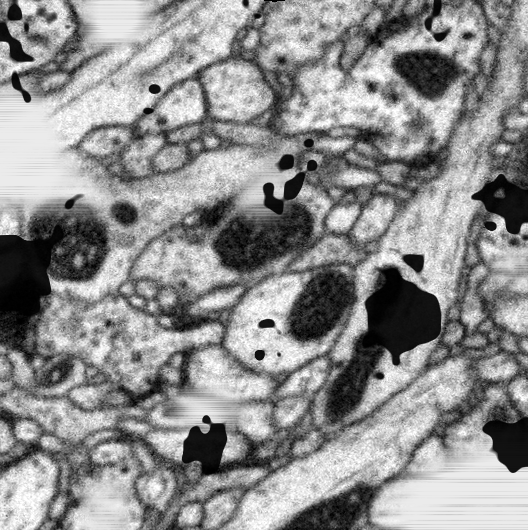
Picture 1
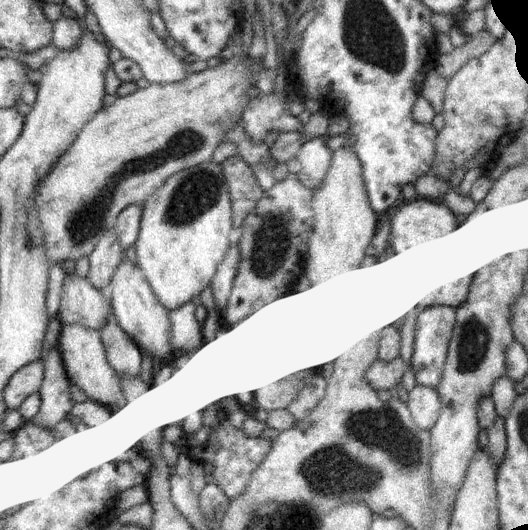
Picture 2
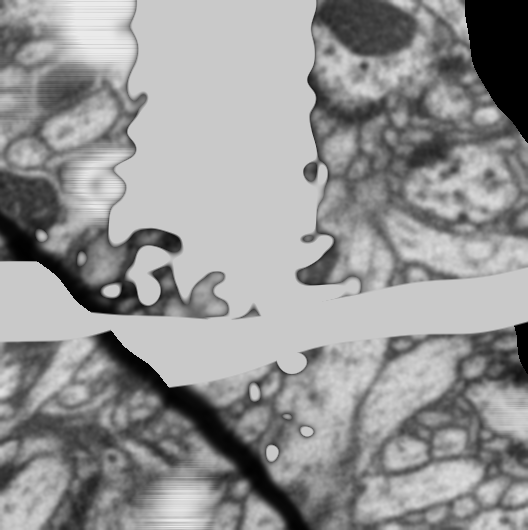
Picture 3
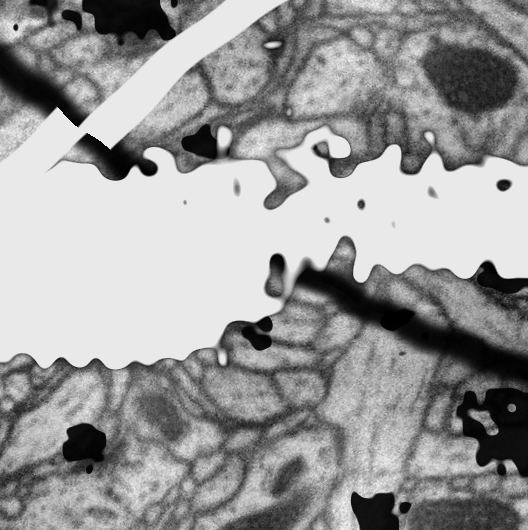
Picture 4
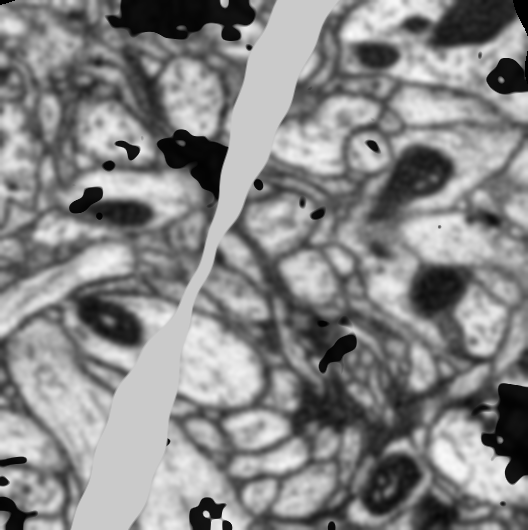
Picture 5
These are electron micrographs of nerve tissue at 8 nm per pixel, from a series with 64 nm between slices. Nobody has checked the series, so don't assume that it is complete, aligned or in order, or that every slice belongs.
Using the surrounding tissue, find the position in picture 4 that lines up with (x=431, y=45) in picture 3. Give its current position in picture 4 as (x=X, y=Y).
(x=523, y=97)

